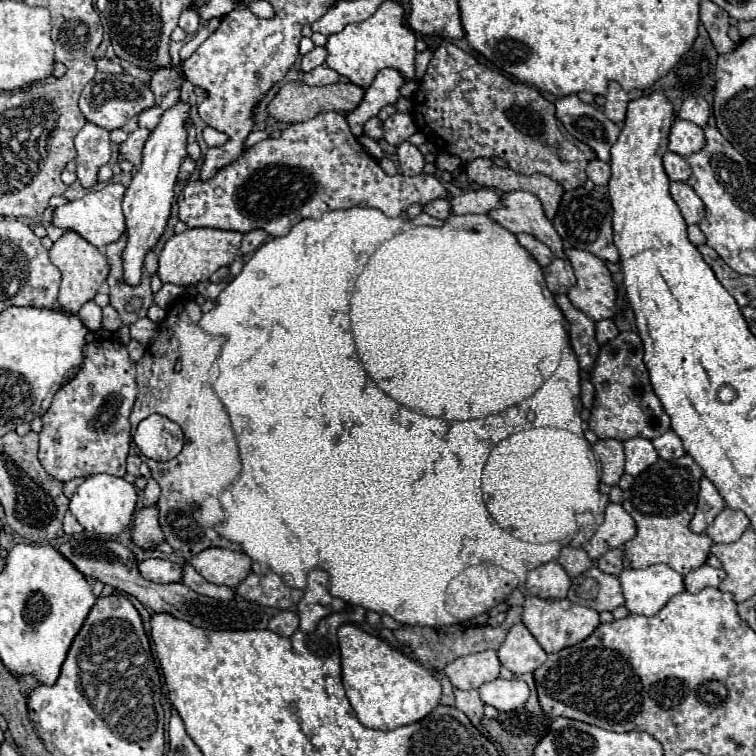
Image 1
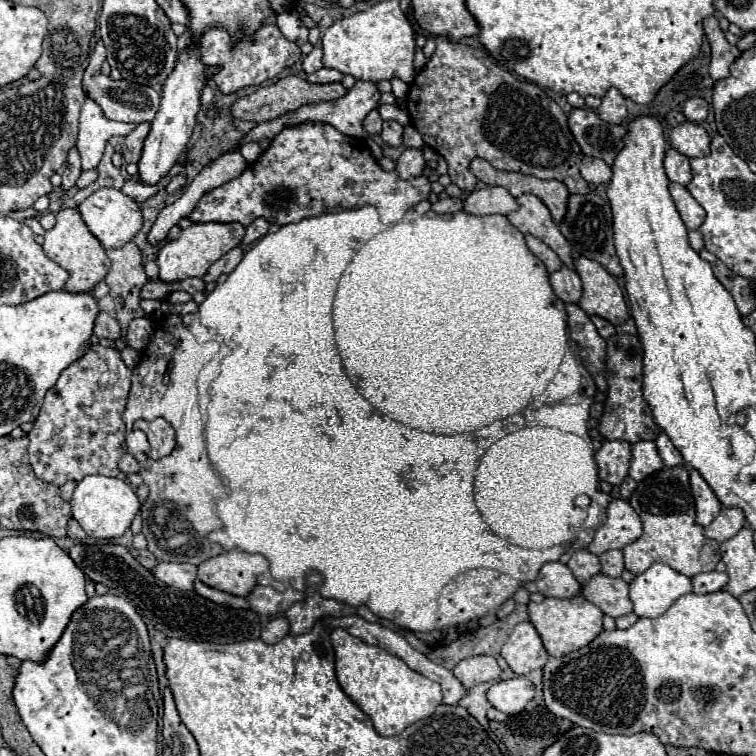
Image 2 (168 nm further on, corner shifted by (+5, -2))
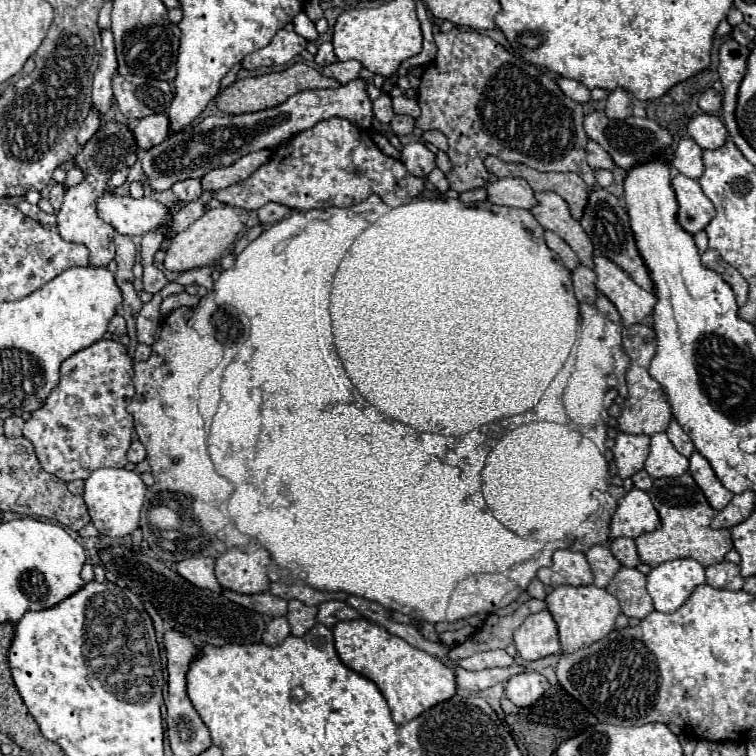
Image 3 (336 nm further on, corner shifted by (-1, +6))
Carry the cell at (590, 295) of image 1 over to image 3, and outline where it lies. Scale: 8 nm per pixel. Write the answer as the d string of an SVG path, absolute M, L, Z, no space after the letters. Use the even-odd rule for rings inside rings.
M594 257L594 273L596 289L616 305L624 325L640 323L646 315L652 313L656 297L650 291L638 287L616 263L606 257Z

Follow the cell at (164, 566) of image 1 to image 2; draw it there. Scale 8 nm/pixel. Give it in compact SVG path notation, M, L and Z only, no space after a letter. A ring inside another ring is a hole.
M158 563L152 573L166 585L190 591L196 581L196 565L190 563Z

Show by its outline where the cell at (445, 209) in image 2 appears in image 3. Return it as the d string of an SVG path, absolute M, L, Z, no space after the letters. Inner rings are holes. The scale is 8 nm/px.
M472 189L472 191L464 191L458 197L464 203L476 203L476 201L484 201L486 199L486 191L484 189Z

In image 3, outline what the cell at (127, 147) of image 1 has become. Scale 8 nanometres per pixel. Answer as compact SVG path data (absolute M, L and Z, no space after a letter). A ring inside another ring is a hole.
M164 113L142 117L142 119L136 123L136 127L134 127L136 145L138 145L142 151L148 151L150 147L162 143L168 135L170 135L168 117L166 117Z

